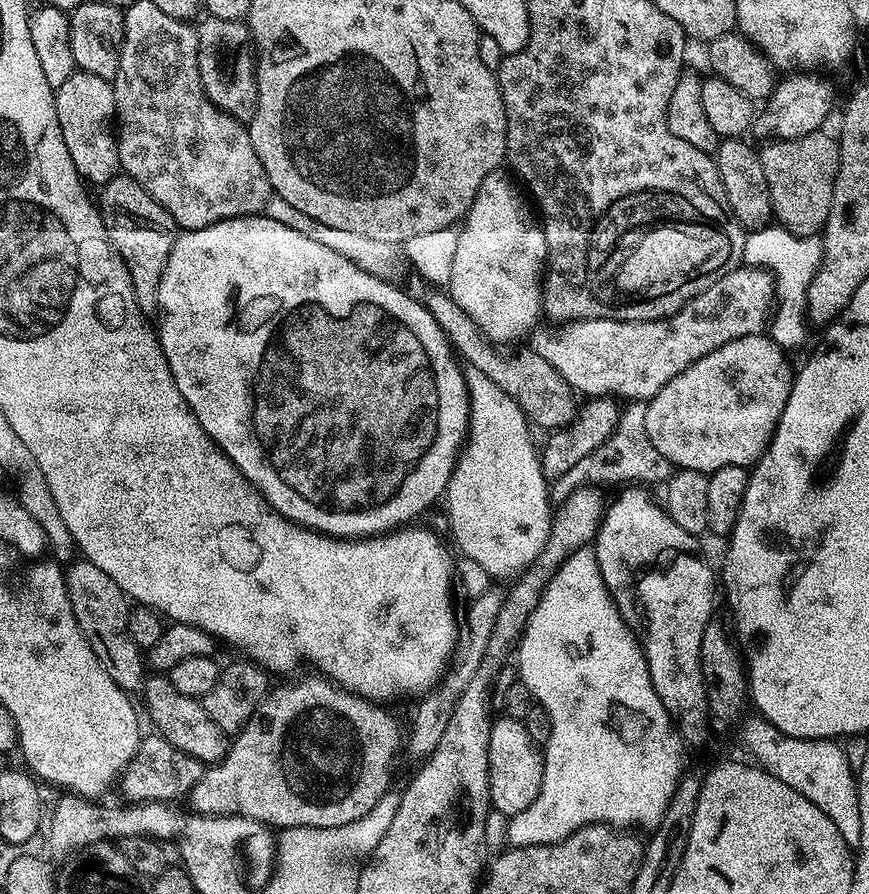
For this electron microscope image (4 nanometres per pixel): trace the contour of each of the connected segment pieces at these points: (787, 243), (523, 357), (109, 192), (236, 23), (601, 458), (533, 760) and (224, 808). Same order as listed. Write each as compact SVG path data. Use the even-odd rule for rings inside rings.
M761 226L745 235L743 263L771 275L774 281L774 311L770 316L770 335L779 348L791 350L802 347L808 340L810 293L822 267L824 246L815 235L796 236L789 228L772 227Z
M420 278L413 279L406 284L407 291L424 305L425 310L434 318L434 322L438 322L440 329L448 335L459 359L467 367L482 370L482 374L486 374L490 382L502 386L502 390L506 390L506 394L510 394L510 398L518 402L525 417L536 428L538 426L555 430L571 422L574 415L574 389L564 381L562 374L558 374L558 370L554 370L554 366L550 366L550 362L546 362L546 358L542 358L542 354L538 354L531 346L499 348L496 345L499 343L477 326L474 318L470 318L470 314L466 314L466 310L462 310L462 306L452 300L451 295L443 287L429 286Z
M121 174L114 177L109 184L103 185L99 192L100 217L108 232L108 239L116 247L116 253L122 258L130 274L134 298L145 317L155 317L158 312L156 303L162 270L166 270L170 250L178 235L174 218L170 218L167 210L158 206L158 202L154 202L152 195L129 176Z
M208 16L196 28L198 38L198 70L208 101L219 112L241 122L251 121L256 113L258 86L256 64L258 51L244 20Z
M647 401L627 403L620 413L619 424L612 436L551 483L549 489L551 503L556 506L564 504L570 494L584 487L603 488L602 486L616 484L622 486L634 483L645 485L667 483L674 473L674 466L653 446L652 439L646 431L647 409Z
M501 715L493 719L488 747L488 799L491 807L511 818L522 814L542 790L544 758L541 749L530 738L524 721Z
M317 674L318 676L304 676L301 680L296 680L293 684L284 684L281 688L273 687L269 691L268 695L265 696L264 700L254 710L254 714L250 718L250 722L241 732L235 733L234 739L228 745L228 753L225 754L223 760L219 764L211 765L205 771L203 779L200 780L194 793L194 804L195 811L200 812L204 816L245 816L251 820L257 820L263 824L267 824L276 830L283 830L285 828L337 828L338 826L346 826L346 822L354 822L358 818L362 818L362 814L366 814L370 811L375 804L377 804L387 792L393 787L392 784L392 767L396 764L396 755L399 754L400 748L402 752L402 738L400 742L400 724L383 708L383 703L377 702L375 699L369 698L367 695L361 695L356 690L349 690L346 687L341 687L339 683L333 682L332 680L325 678L323 675Z

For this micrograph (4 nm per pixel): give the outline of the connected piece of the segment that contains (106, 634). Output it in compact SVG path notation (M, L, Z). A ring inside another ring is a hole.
M80 558L72 566L73 568L67 569L66 572L68 597L74 610L74 618L86 642L90 642L90 650L98 654L102 670L106 670L106 674L110 674L110 678L118 682L123 692L132 694L135 693L135 688L136 691L143 689L146 679L146 656L128 633L129 597L125 596L118 582L114 582L114 578L106 574L106 570L98 570L98 566L94 566L90 561Z

